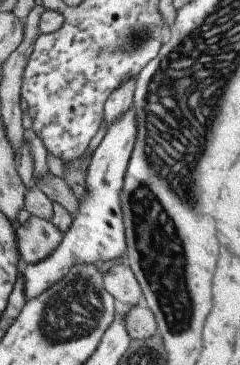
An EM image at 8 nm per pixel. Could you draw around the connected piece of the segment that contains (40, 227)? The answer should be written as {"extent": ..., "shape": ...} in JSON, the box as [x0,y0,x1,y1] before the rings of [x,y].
{"extent":[16,215,64,264],"shape":[[[31,215],[26,222],[17,225],[16,236],[21,259],[27,264],[37,264],[37,262],[41,262],[43,258],[47,258],[47,256],[61,244],[64,234],[61,234],[59,228],[57,228],[55,224],[51,224],[50,220]]]}

